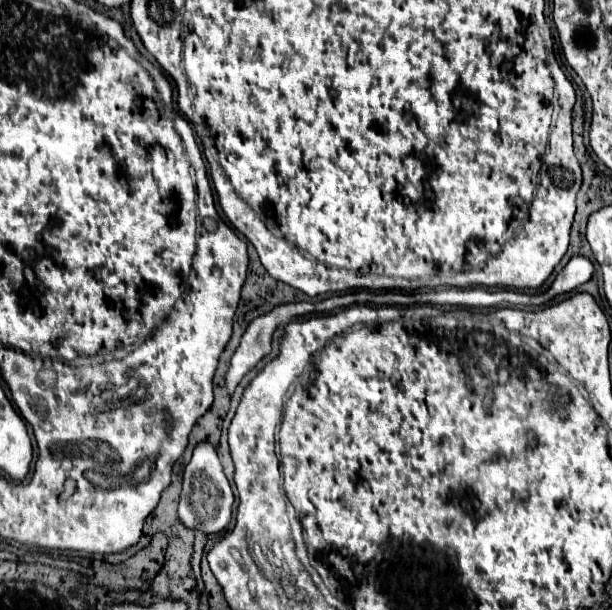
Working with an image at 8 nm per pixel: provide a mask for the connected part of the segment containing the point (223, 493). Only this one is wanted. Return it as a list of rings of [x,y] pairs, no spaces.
[[[200,442],[194,448],[192,460],[184,466],[184,488],[180,494],[180,520],[184,522],[186,528],[192,530],[202,530],[206,534],[216,534],[224,530],[230,522],[230,508],[234,502],[232,488],[222,472],[222,464],[218,464],[216,448],[210,442]]]

